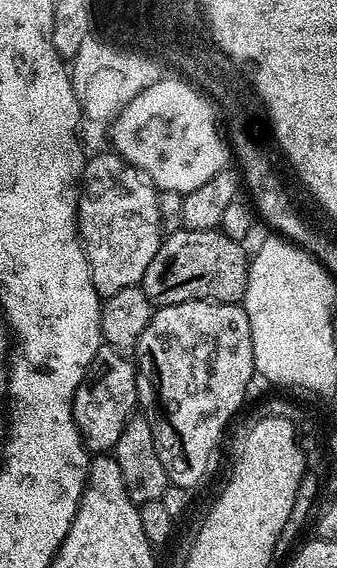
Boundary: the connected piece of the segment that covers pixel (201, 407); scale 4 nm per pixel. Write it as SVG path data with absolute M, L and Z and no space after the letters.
M200 300L158 307L145 326L145 332L137 340L133 354L137 359L138 374L163 374L163 378L175 378L175 382L179 374L179 386L185 386L195 394L195 420L199 420L197 428L217 428L217 433L222 436L228 433L231 417L238 412L251 386L251 377L257 373L249 316L243 311L242 305L233 302Z

